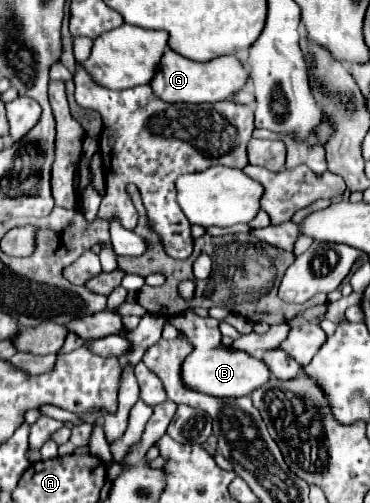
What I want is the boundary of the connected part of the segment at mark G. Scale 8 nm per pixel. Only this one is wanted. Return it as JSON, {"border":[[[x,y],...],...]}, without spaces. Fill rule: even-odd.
{"border":[[[168,49],[164,53],[162,65],[156,71],[150,85],[160,99],[170,101],[170,103],[176,103],[176,101],[216,103],[216,101],[230,99],[246,83],[248,83],[248,71],[236,55],[224,55],[224,57],[216,57],[212,61],[206,61],[206,63],[200,63],[200,61],[190,61],[190,59],[182,57],[180,53]]]}

